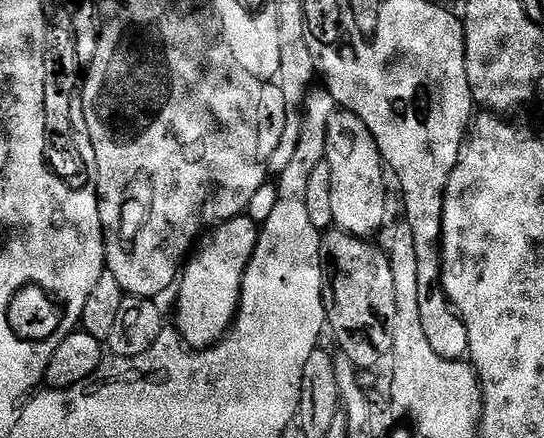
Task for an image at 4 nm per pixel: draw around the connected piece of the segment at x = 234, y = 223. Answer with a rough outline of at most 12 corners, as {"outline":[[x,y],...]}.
{"outline":[[241,216],[209,229],[178,279],[175,329],[195,350],[235,320],[259,238]]}

